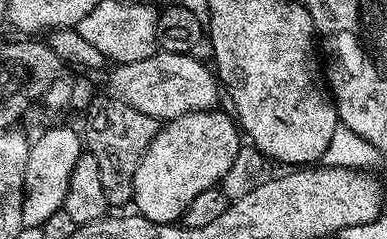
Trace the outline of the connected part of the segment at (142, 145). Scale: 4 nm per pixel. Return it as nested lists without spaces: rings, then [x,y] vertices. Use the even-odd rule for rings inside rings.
[[[95,95],[92,103],[84,111],[86,117],[84,149],[100,166],[100,184],[104,187],[107,206],[129,206],[134,199],[136,167],[140,167],[142,154],[148,151],[152,139],[158,134],[160,123],[152,115],[144,115],[144,111],[136,111],[136,107],[128,107],[128,103],[124,103],[116,96],[105,96]],[[113,113],[118,113],[118,121],[110,118]],[[125,153],[131,153],[130,161],[122,158]]]

